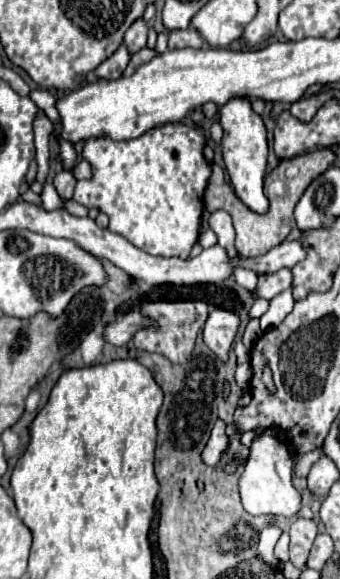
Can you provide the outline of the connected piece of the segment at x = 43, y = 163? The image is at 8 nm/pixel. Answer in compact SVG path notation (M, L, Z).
M40 111L40 115L36 117L34 123L34 143L36 143L36 163L38 163L38 173L36 173L36 181L44 183L46 175L48 175L48 143L50 143L50 135L52 135L54 127L50 123L50 119Z

